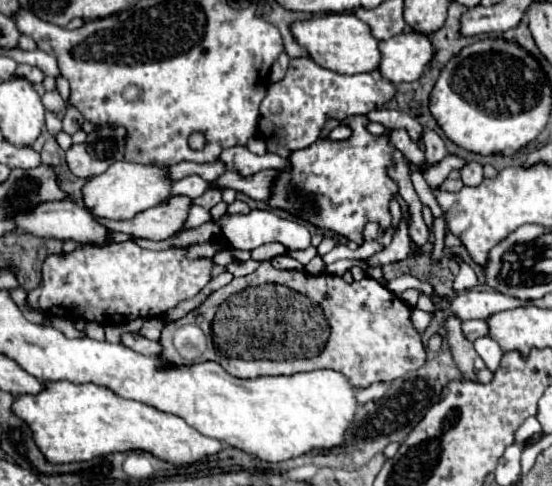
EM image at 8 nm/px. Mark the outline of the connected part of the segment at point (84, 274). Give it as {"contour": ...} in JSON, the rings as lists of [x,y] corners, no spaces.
{"contour":[[[118,242],[108,246],[78,246],[68,256],[52,256],[42,266],[42,284],[28,292],[26,304],[28,308],[42,310],[52,316],[68,318],[68,320],[86,320],[98,322],[102,326],[124,324],[136,318],[164,318],[166,310],[174,308],[178,302],[194,298],[208,282],[212,260],[190,260],[186,258],[186,248],[168,248],[164,252],[144,250],[134,242]]]}

